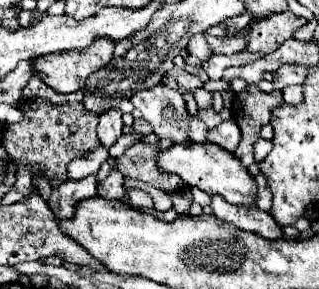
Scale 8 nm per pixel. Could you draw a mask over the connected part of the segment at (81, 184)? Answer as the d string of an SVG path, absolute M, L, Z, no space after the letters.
M92 174L88 178L82 178L82 180L66 180L64 184L60 184L58 188L52 190L48 206L52 208L56 220L62 222L62 220L74 216L74 206L80 200L92 198L96 194L98 194L96 174Z

